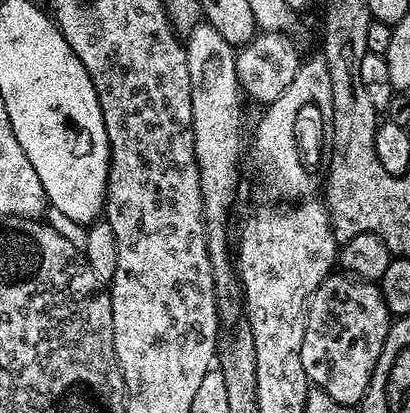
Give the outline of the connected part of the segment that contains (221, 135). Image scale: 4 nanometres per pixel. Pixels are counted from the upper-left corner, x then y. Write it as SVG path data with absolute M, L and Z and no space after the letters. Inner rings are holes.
M199 23L184 38L185 54L187 55L187 71L191 71L191 119L193 120L193 134L195 135L195 159L199 167L199 187L203 195L203 211L205 212L205 234L207 235L207 251L211 259L211 271L215 279L215 299L217 300L217 315L222 322L233 321L237 323L243 317L243 297L240 292L240 282L235 270L235 261L231 256L231 241L229 245L229 212L233 209L233 196L237 193L237 164L241 161L241 101L243 102L243 94L241 92L241 84L237 78L237 49L231 43L227 43L227 39L223 39L223 35L219 35L219 31L215 31L215 27L211 27L207 23Z

